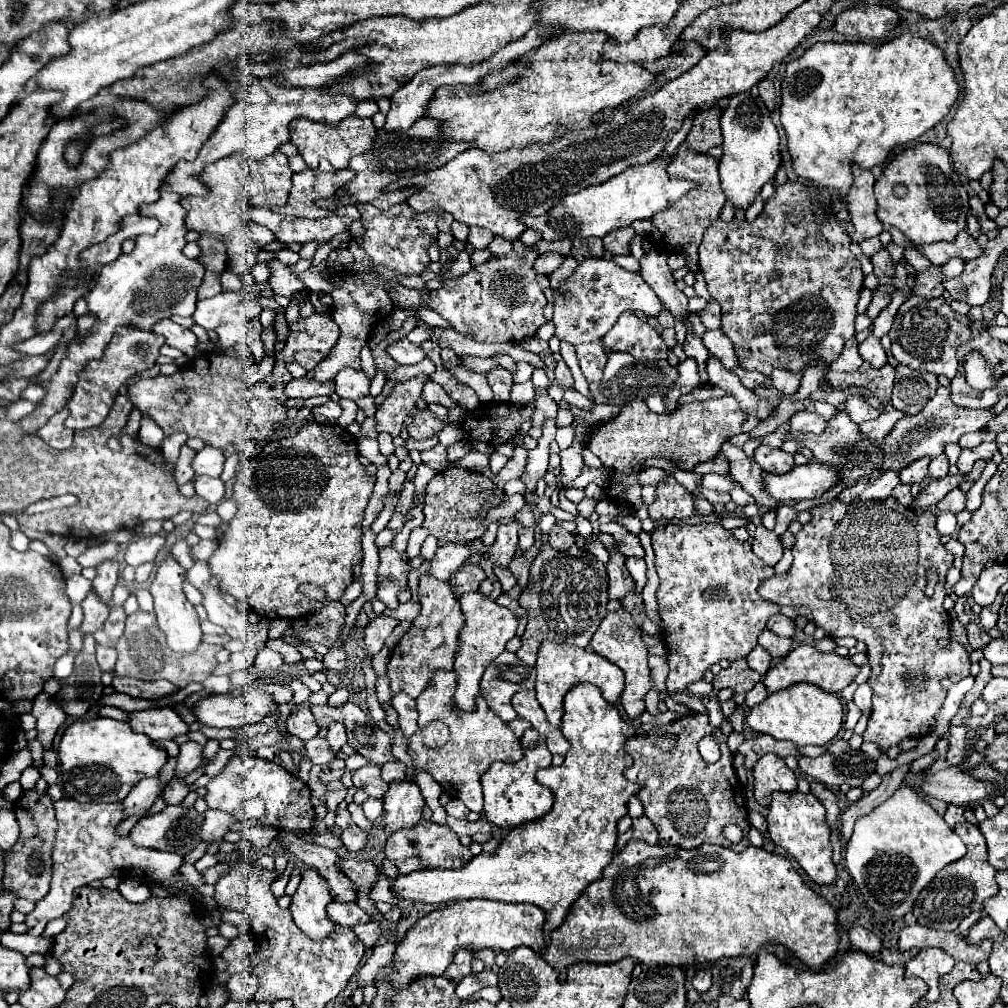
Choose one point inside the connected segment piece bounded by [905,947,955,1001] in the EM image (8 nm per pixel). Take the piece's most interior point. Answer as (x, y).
(929, 964)

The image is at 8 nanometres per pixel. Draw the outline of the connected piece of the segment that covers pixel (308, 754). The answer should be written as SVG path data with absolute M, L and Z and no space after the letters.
M321 737L309 739L305 741L305 749L303 749L305 759L309 759L313 765L327 765L331 759L335 759L335 753L329 751L327 741Z

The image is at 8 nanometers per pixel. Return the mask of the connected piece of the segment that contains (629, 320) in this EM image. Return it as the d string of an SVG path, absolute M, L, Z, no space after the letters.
M631 311L619 315L613 329L603 337L603 345L607 347L607 351L623 351L637 359L667 357L667 345L659 337L659 333Z

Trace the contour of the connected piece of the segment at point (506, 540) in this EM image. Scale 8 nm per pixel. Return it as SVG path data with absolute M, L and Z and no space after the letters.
M511 521L507 525L499 525L499 531L497 531L497 539L495 543L489 547L487 551L487 559L479 563L479 567L485 571L485 575L489 579L495 581L495 575L493 575L493 565L499 563L501 567L507 567L509 561L513 559L515 551L517 551L517 541L519 541L519 529L523 525L517 523L517 521Z

